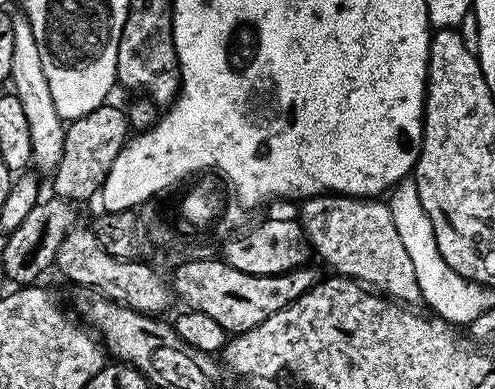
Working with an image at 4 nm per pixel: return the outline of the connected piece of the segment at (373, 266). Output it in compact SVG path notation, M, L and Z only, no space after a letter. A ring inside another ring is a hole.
M327 194L309 197L299 207L298 221L311 249L332 268L333 273L355 279L379 295L408 306L421 301L412 258L396 231L387 203L376 198Z

